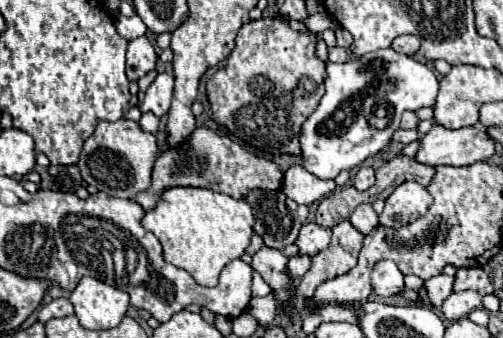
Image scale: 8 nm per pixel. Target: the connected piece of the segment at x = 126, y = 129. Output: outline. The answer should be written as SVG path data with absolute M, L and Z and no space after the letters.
M121 118L117 122L101 120L95 128L95 134L87 138L77 166L89 186L107 192L109 196L135 198L139 192L151 186L151 168L157 154L159 150L155 136L143 132L137 122L131 122L127 118Z

